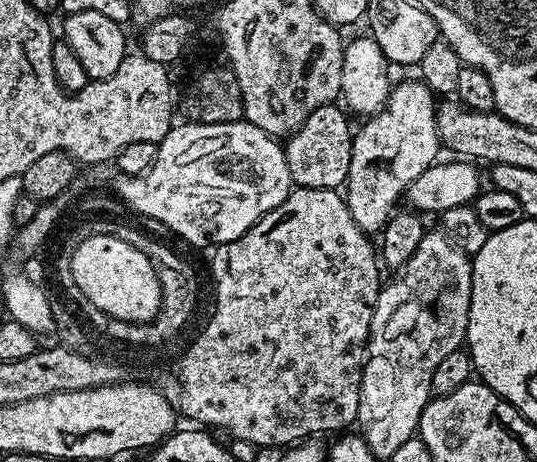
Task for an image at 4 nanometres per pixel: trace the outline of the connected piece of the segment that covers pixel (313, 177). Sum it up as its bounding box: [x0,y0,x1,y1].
[284,104,354,190]

